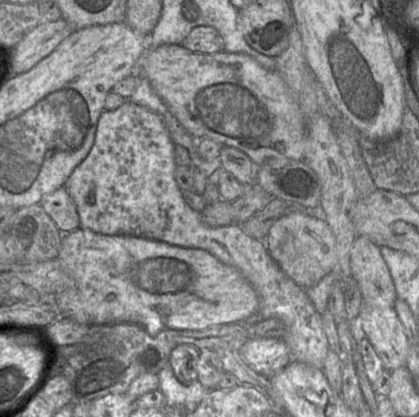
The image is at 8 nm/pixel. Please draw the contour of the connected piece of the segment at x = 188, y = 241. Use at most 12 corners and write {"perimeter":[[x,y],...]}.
{"perimeter":[[127,100],[64,184],[79,228],[202,249],[237,269],[294,361],[331,348],[306,289],[175,181],[163,120]]}

